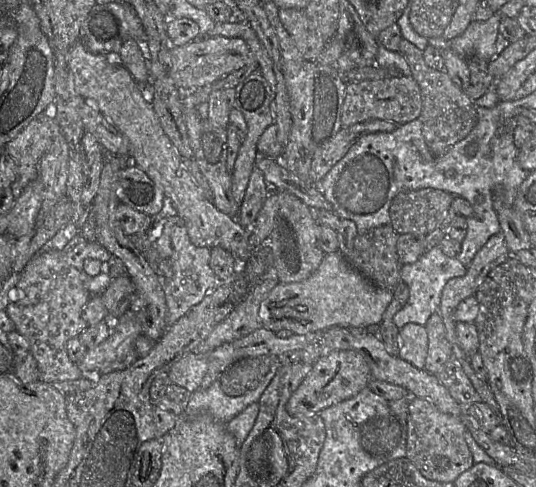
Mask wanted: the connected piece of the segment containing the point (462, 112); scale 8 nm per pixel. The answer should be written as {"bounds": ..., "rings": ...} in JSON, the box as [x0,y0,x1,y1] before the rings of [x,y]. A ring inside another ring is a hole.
{"bounds":[398,39,478,156],"rings":[[[402,39],[398,52],[405,56],[410,68],[410,75],[420,88],[422,109],[418,119],[422,122],[425,142],[434,156],[442,156],[474,128],[478,119],[477,107],[466,92],[461,90],[444,70],[437,71],[430,68],[424,61],[423,52],[412,43]]]}

